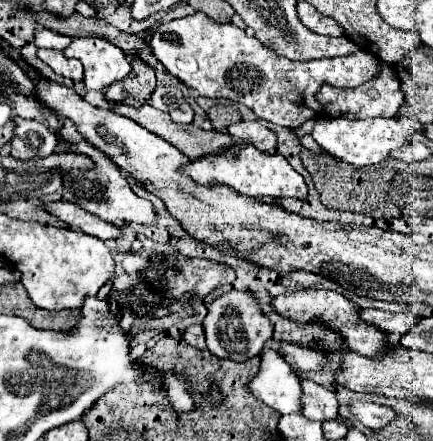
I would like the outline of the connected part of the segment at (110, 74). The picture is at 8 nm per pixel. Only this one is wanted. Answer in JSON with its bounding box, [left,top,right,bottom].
[65,38,131,90]

